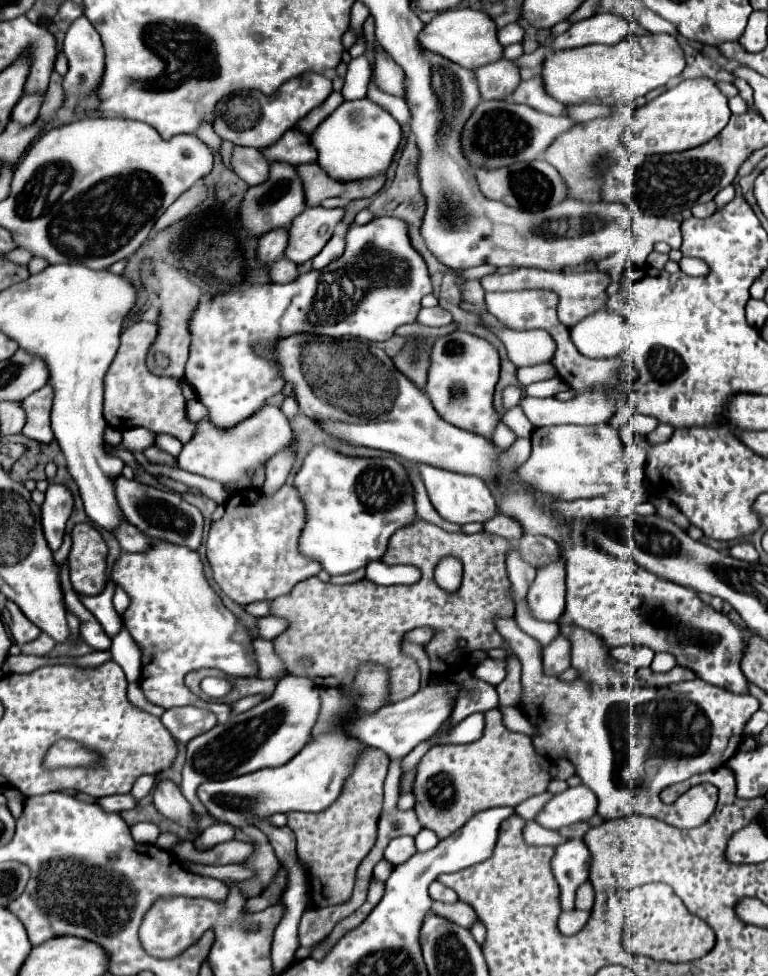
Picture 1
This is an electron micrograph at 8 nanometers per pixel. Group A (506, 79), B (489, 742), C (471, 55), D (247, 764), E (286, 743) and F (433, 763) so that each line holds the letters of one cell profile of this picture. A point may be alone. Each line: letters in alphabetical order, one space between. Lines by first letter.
A
B F
C
D E

